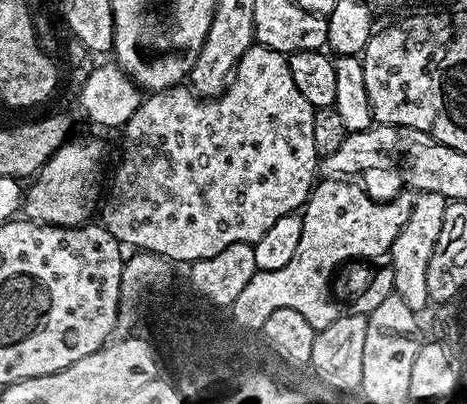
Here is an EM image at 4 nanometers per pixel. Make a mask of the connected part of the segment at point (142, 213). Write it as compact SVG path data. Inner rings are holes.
M259 45L248 47L246 53L242 53L224 90L215 97L201 97L184 85L151 92L122 128L124 148L120 151L120 164L112 175L112 188L109 191L107 188L106 198L102 203L102 225L125 248L132 247L128 249L162 255L173 264L191 265L199 259L214 257L214 253L222 253L226 245L256 244L262 233L266 233L266 229L272 228L282 217L297 214L307 203L312 188L318 182L318 156L314 149L315 112L316 108L310 105L310 101L306 101L306 97L302 97L298 85L294 85L294 77L290 77L290 65L285 55Z

